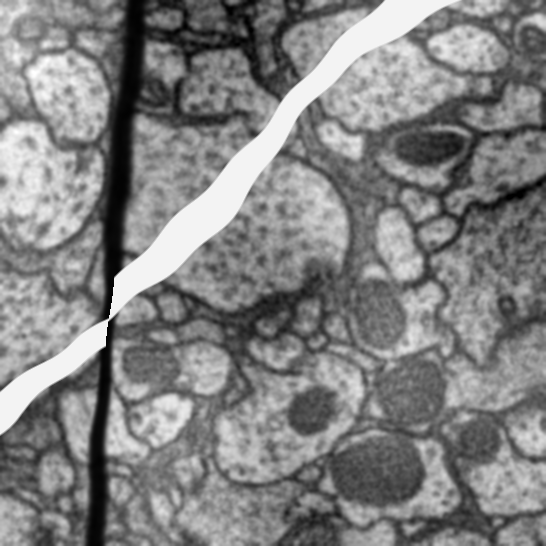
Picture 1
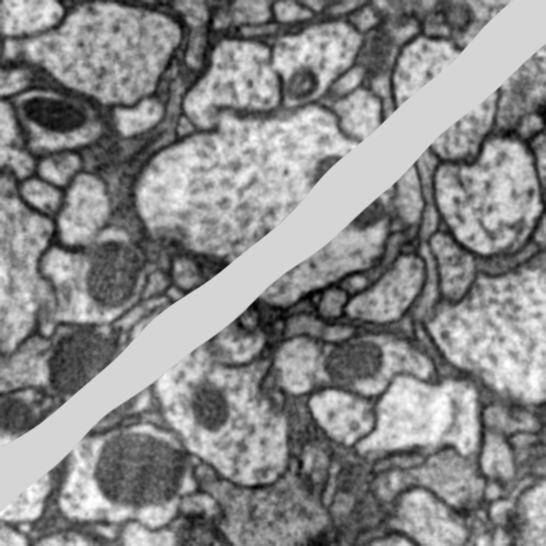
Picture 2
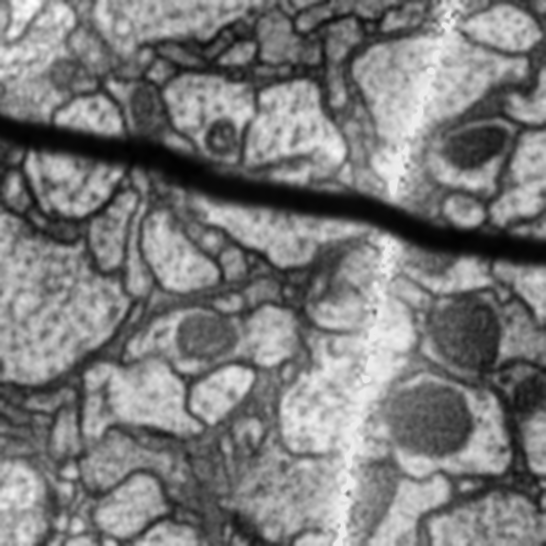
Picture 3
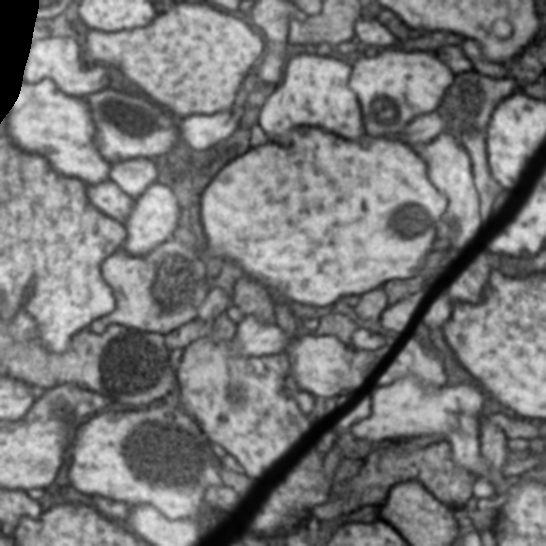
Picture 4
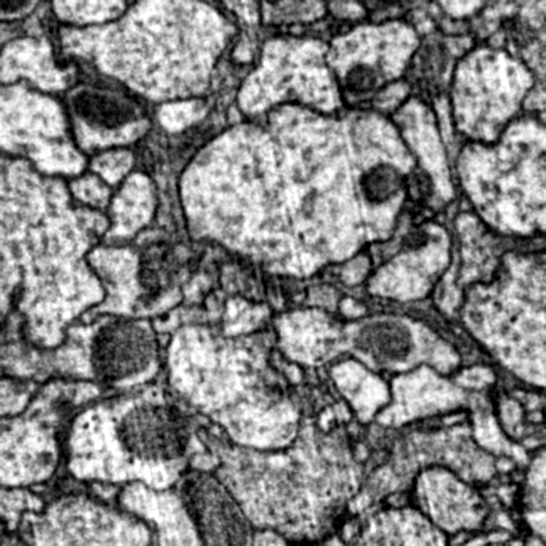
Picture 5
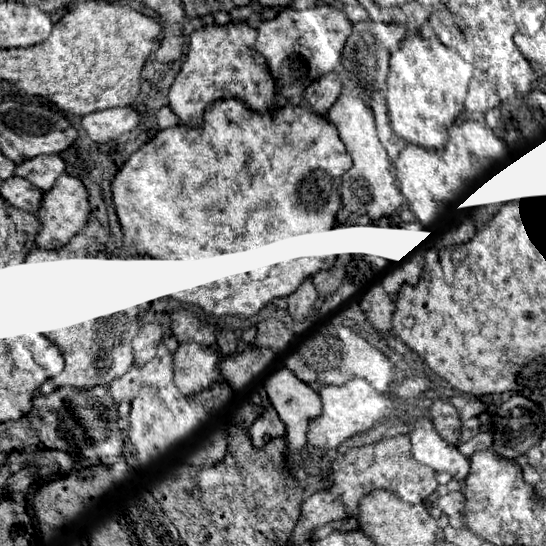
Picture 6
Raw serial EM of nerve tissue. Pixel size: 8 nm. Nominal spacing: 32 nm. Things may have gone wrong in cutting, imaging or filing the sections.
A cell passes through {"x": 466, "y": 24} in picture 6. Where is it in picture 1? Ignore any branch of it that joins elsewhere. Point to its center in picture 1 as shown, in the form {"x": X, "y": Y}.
{"x": 3, "y": 32}

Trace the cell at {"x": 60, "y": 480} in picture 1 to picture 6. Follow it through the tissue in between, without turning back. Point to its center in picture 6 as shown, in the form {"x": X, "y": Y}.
{"x": 444, "y": 417}

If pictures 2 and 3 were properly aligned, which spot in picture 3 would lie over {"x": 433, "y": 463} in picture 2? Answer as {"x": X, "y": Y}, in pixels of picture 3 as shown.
{"x": 128, "y": 445}

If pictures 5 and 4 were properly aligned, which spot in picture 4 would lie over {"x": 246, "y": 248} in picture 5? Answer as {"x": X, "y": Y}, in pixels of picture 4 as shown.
{"x": 263, "y": 272}

